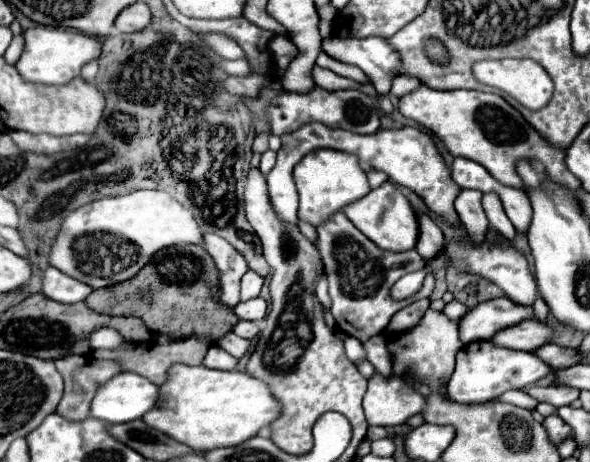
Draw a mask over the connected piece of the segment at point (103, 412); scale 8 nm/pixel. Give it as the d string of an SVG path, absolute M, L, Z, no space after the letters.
M121 372L97 388L89 414L109 424L137 420L155 406L157 390L139 374Z

